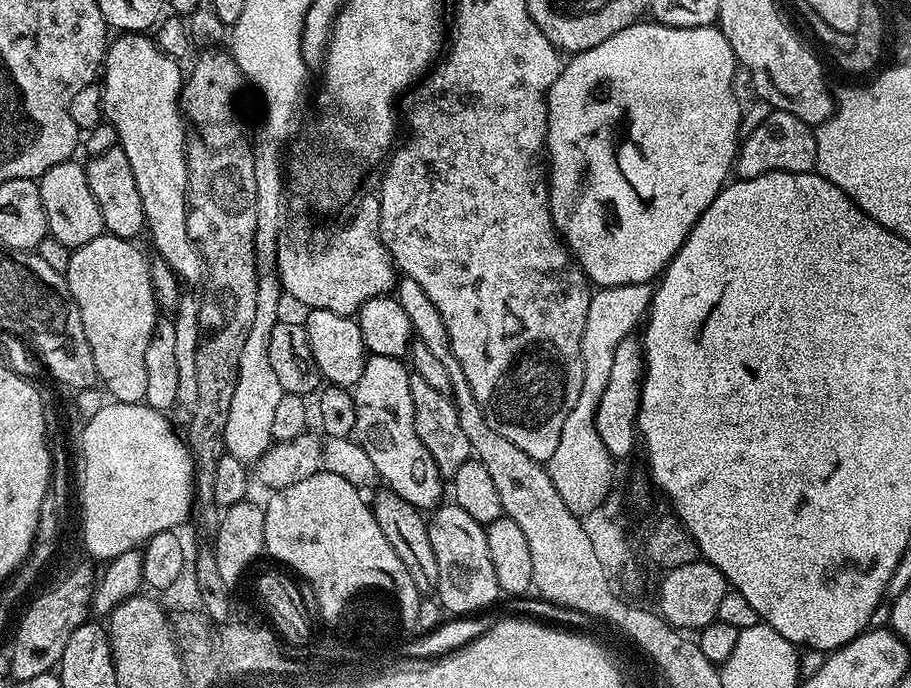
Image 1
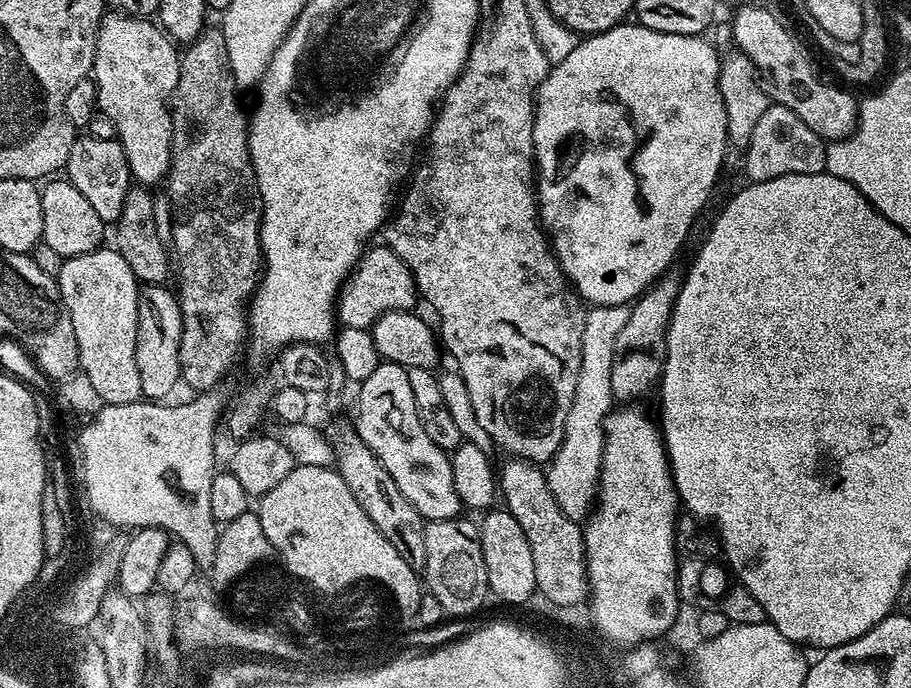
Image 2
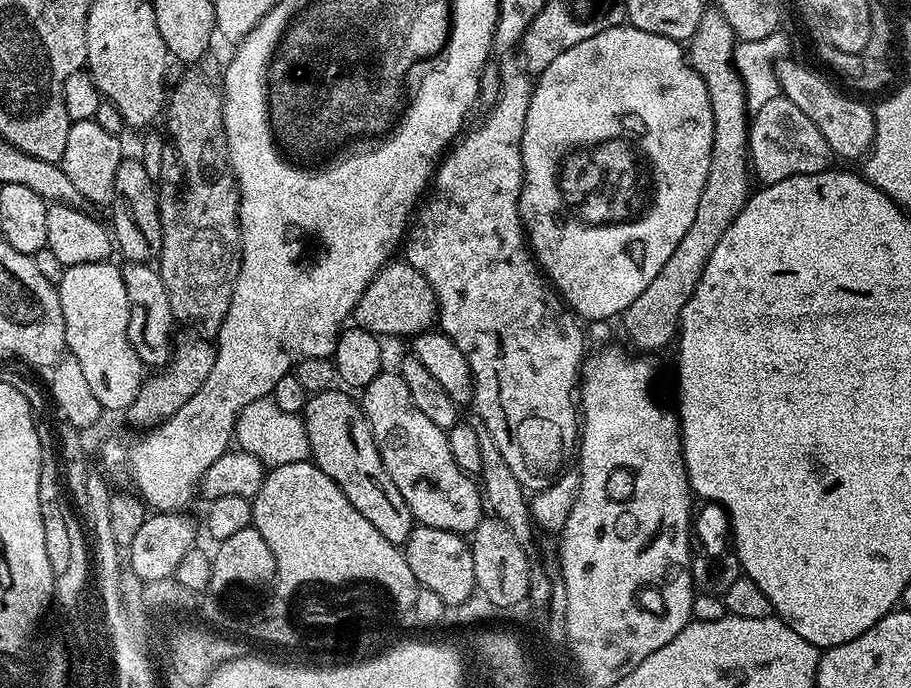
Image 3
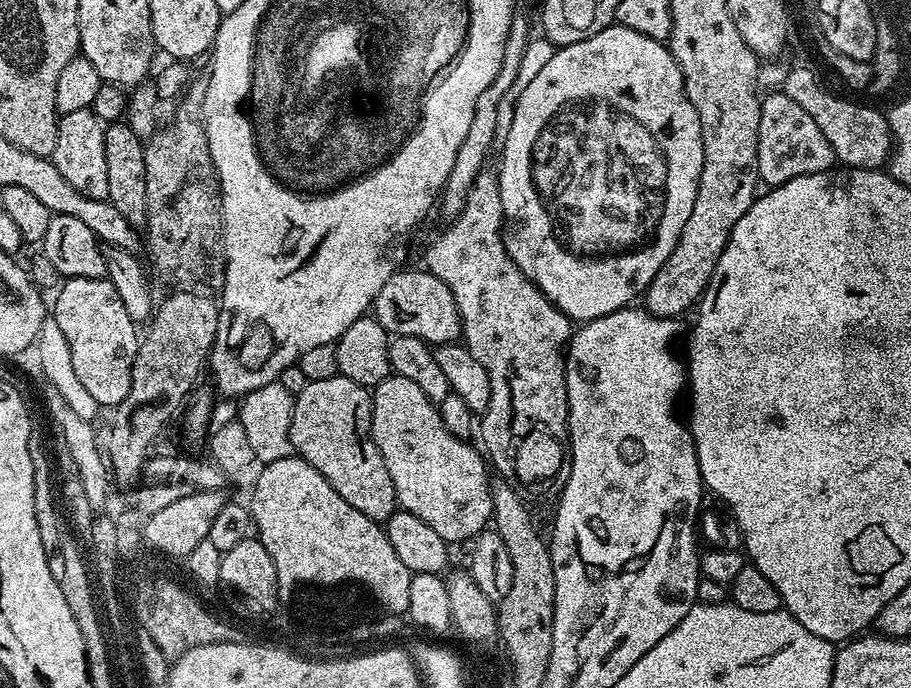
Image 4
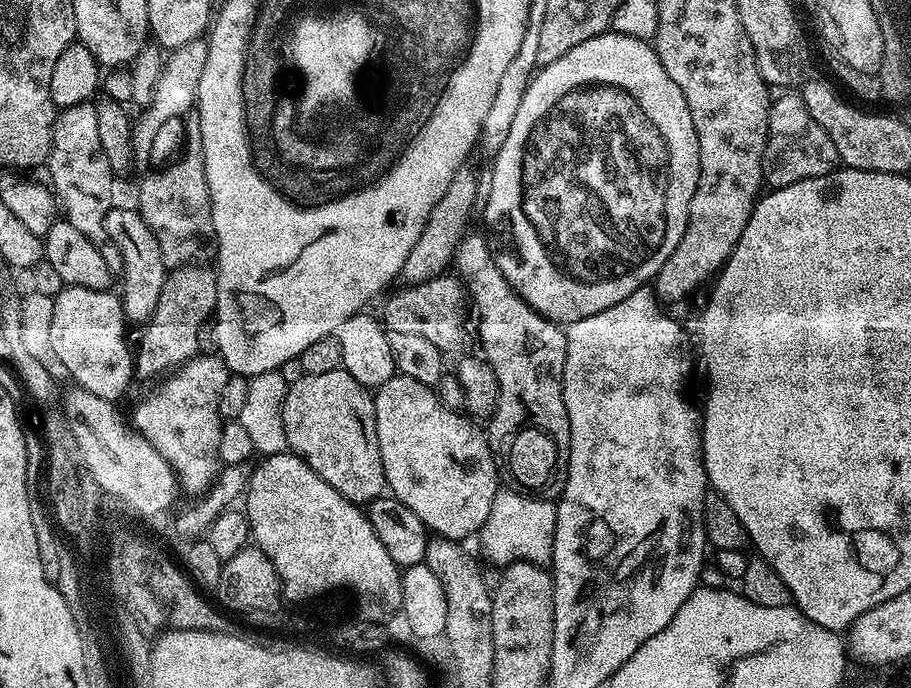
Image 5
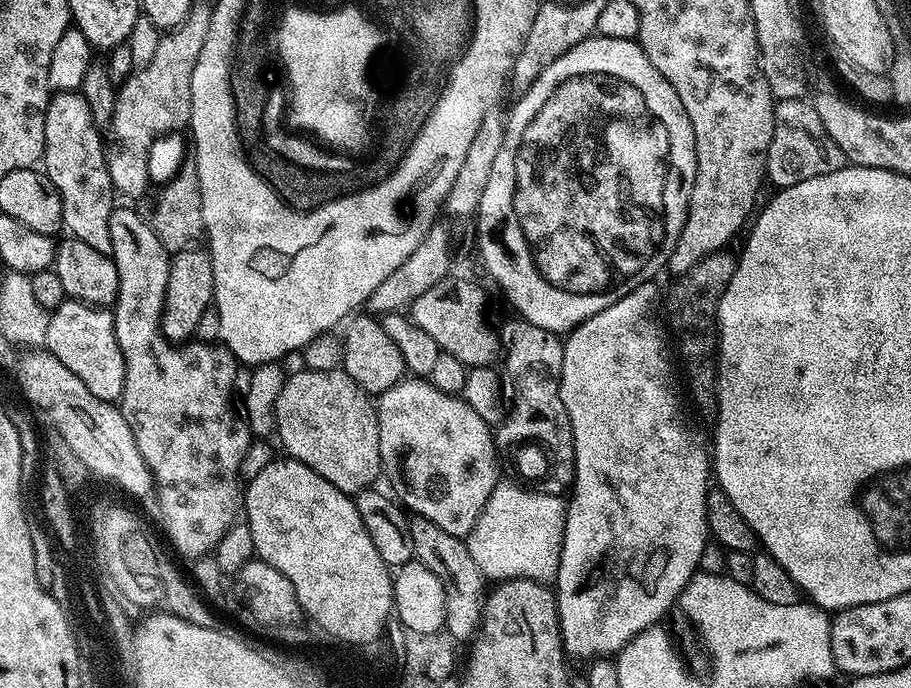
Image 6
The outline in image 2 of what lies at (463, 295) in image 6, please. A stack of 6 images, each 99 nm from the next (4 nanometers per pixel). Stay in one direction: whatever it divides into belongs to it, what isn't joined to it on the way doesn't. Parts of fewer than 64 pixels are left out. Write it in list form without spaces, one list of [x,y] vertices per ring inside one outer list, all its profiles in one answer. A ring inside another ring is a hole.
[[[369,247],[365,251],[338,293],[338,303],[334,312],[339,323],[345,328],[371,329],[372,323],[383,312],[407,312],[417,307],[415,304],[416,300],[418,304],[418,293],[412,271],[389,248],[379,247]]]

